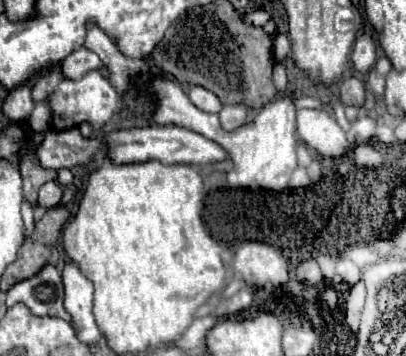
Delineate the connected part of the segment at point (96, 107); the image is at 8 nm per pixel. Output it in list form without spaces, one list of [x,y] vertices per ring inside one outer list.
[[[59,66],[47,70],[41,74],[33,88],[33,100],[49,100],[53,108],[53,118],[51,118],[51,128],[53,130],[67,130],[73,126],[79,126],[81,122],[89,122],[95,130],[99,130],[113,114],[115,110],[125,110],[125,102],[121,94],[109,84],[109,80],[101,72],[89,72],[81,80],[69,80],[61,74]]]

